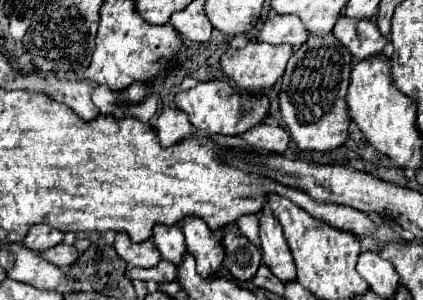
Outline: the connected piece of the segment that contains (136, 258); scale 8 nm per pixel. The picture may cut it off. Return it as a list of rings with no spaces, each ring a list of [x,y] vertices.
[[[124,232],[116,234],[114,248],[120,254],[120,258],[126,260],[130,266],[152,268],[152,266],[156,266],[162,260],[162,256],[160,256],[160,252],[158,252],[158,248],[154,246],[152,240],[134,244],[134,242],[130,242],[130,238]]]

